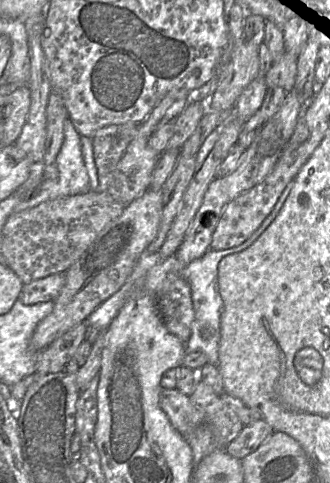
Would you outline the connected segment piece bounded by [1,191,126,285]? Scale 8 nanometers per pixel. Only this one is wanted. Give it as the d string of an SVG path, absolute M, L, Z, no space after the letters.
M88 191L84 194L43 202L36 207L12 213L2 229L1 253L5 264L23 285L58 273L65 273L93 243L102 229L122 214L125 207L110 194Z

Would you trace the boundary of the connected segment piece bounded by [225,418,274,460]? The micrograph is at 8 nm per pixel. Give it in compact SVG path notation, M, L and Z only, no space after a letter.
M262 418L245 426L225 449L229 455L239 460L254 452L270 435L273 428Z

